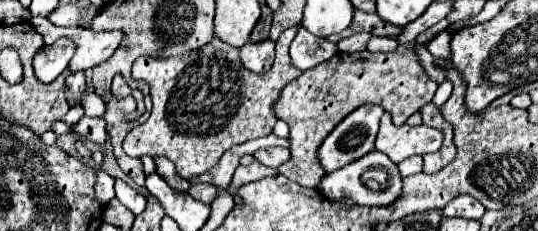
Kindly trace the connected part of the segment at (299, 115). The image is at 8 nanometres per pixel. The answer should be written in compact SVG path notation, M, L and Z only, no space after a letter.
M413 42L401 44L391 54L373 54L367 50L353 54L337 52L333 58L305 70L297 80L283 88L281 100L275 104L275 112L277 118L289 124L291 158L281 164L277 172L305 188L317 188L317 184L325 178L325 170L317 156L321 140L325 140L325 136L329 136L329 132L333 132L333 128L349 112L353 112L353 108L359 108L365 102L377 102L391 112L395 124L405 124L411 114L431 102L435 90L437 84L421 68L413 52Z

